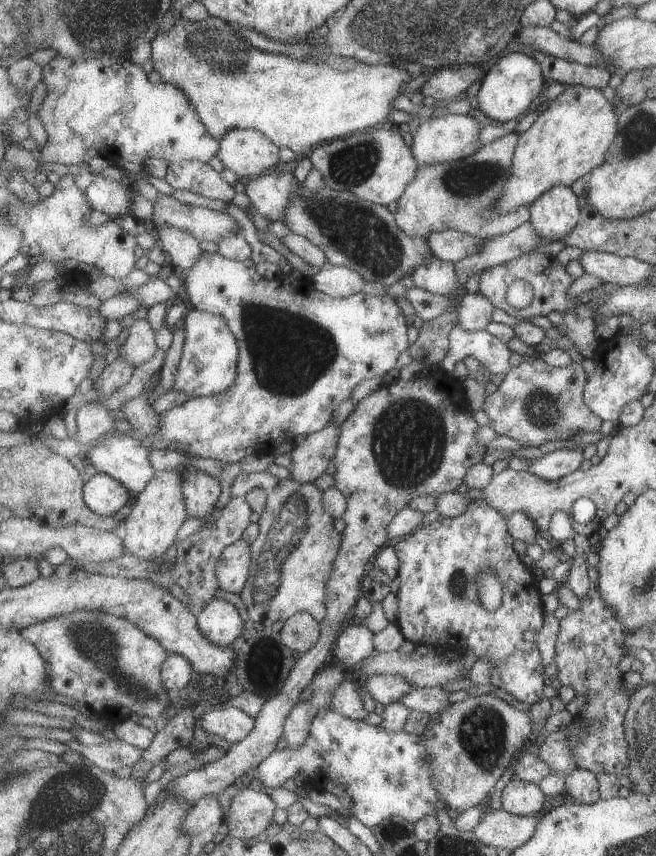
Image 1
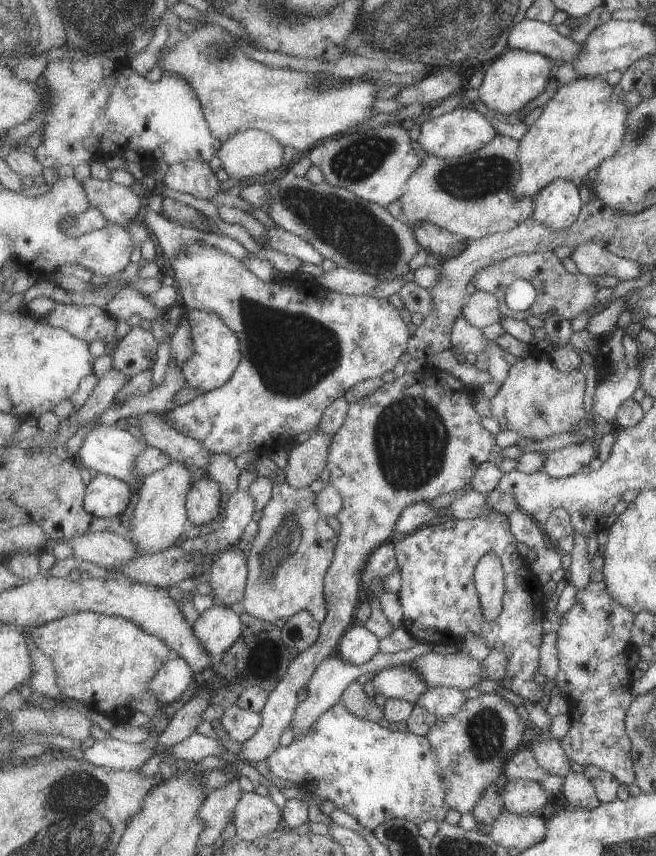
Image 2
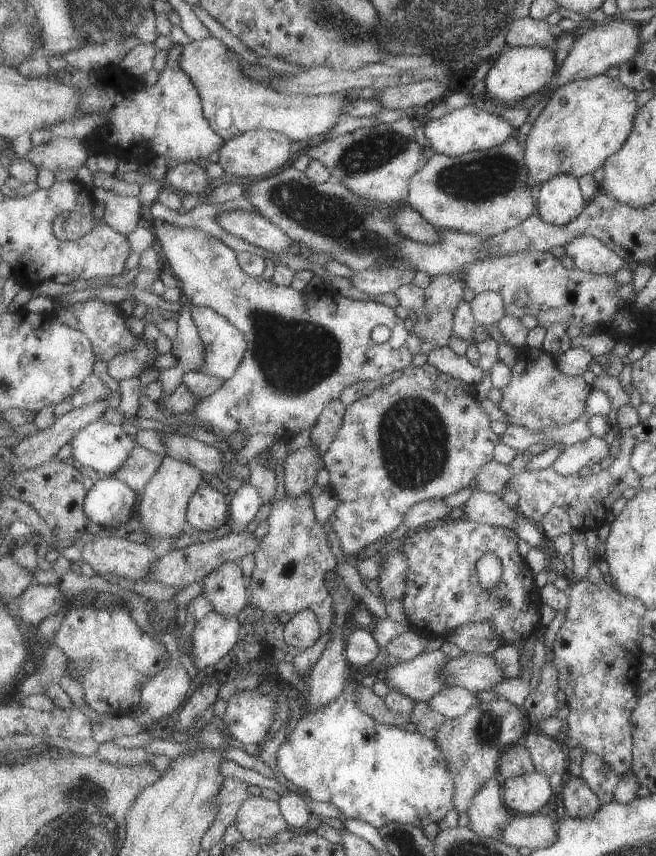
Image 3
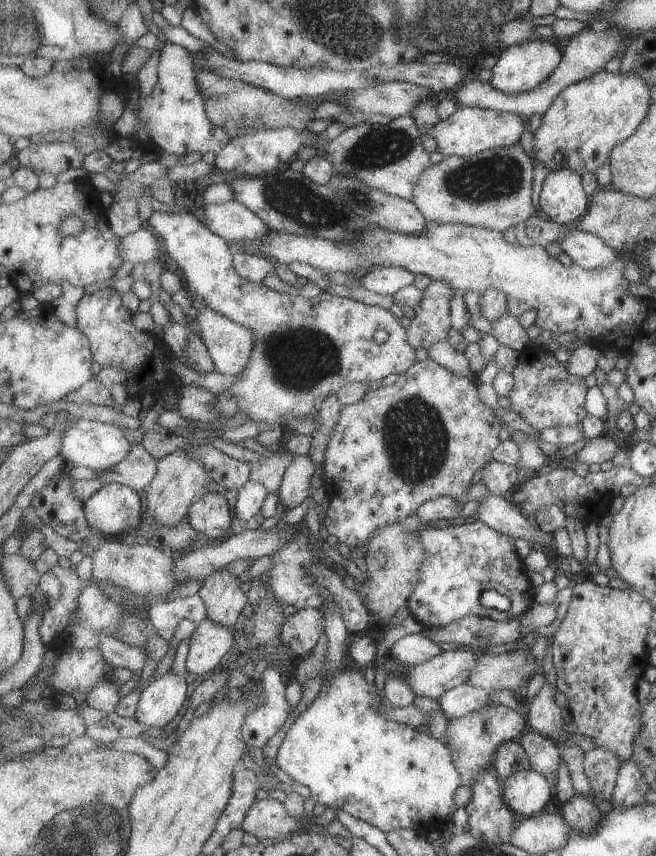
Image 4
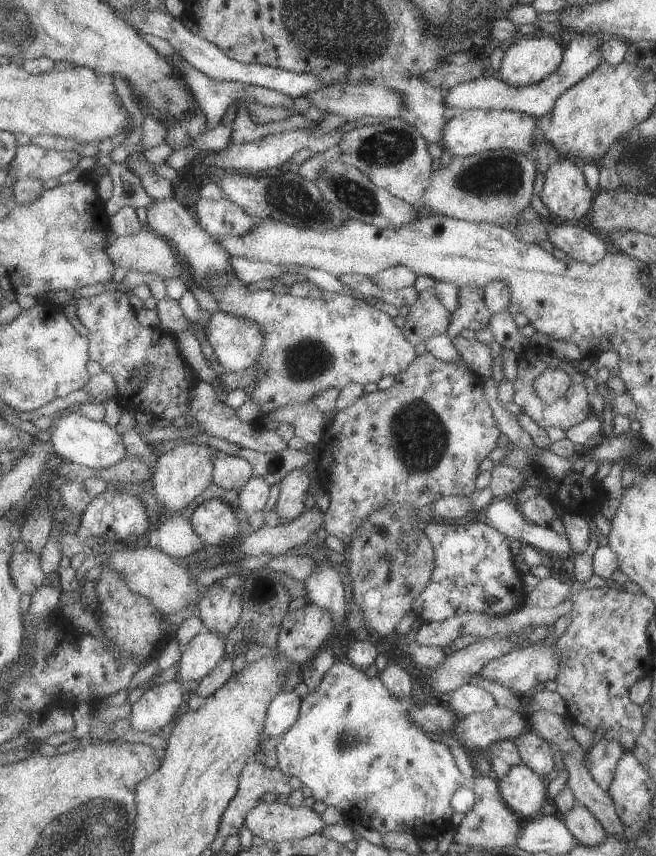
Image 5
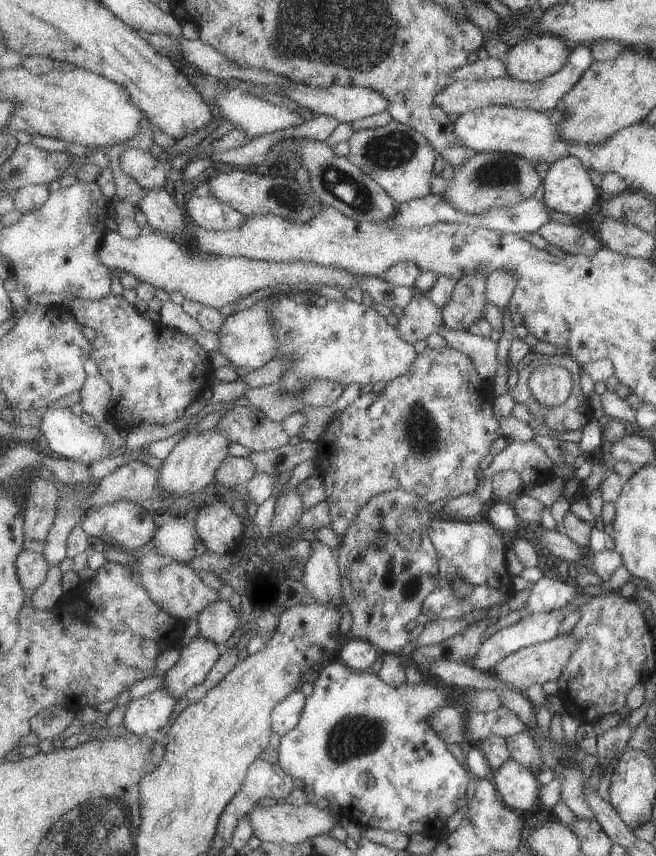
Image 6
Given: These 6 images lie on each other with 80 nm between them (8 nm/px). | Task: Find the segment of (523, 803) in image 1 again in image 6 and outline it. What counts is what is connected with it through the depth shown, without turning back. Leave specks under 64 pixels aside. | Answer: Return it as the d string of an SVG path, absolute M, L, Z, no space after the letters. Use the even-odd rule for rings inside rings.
M514 759L509 760L501 770L494 774L497 789L504 802L520 812L527 814L531 806L539 800L539 782L531 769Z

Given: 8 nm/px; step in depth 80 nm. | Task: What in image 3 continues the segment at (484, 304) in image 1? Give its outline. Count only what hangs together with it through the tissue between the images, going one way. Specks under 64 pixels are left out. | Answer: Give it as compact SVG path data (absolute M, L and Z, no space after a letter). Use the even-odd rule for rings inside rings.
M494 291L477 293L471 303L471 312L476 320L476 325L492 327L506 316L503 296Z

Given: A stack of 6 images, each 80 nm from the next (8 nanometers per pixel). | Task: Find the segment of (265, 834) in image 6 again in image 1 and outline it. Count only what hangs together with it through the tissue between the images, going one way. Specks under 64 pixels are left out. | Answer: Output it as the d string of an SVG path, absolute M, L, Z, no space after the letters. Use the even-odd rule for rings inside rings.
M241 788L233 797L231 806L224 819L227 826L227 836L237 839L252 840L274 824L277 804L266 792L253 788Z

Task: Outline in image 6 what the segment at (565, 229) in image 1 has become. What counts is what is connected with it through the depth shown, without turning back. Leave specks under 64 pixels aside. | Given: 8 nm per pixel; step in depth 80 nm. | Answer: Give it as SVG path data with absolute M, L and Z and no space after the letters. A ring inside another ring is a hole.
M575 156L555 162L544 178L543 201L556 215L563 213L580 220L600 196L589 170Z

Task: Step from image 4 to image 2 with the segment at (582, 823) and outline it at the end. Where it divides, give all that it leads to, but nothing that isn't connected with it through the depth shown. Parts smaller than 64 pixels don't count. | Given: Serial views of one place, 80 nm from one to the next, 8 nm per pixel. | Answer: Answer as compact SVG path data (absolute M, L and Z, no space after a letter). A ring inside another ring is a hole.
M584 771L581 774L571 772L565 777L561 791L563 791L568 803L576 808L592 810L602 804L599 801L593 780Z

